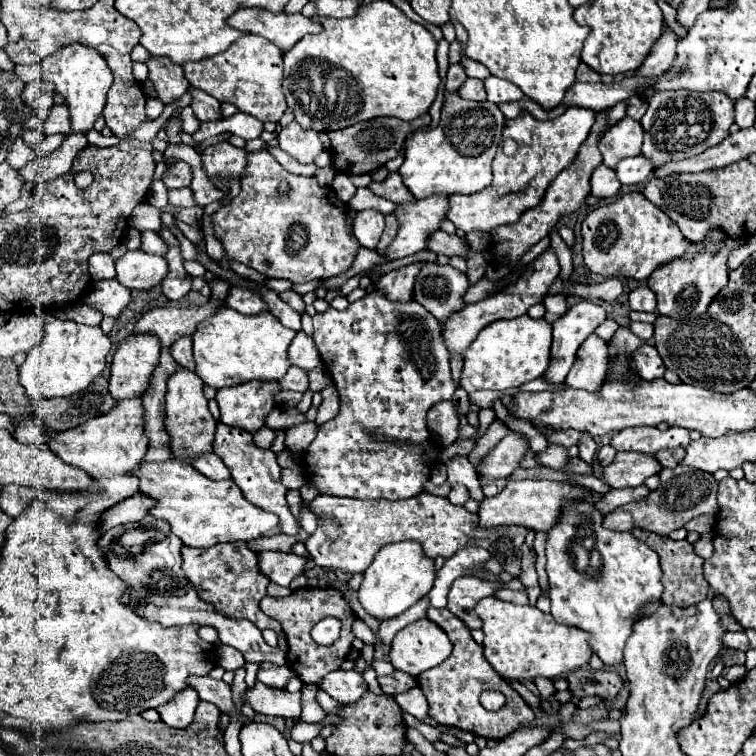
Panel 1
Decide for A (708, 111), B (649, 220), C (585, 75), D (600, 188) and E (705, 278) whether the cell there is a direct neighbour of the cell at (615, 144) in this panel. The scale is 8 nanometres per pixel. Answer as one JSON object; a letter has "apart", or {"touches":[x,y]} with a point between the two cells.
{"A":{"touches":[643,135]},"B":"apart","C":"apart","D":{"touches":[607,165]},"E":"apart"}

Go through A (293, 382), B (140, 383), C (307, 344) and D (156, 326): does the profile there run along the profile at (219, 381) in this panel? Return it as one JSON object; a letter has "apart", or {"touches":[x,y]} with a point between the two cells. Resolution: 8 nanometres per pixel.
{"A":{"touches":[285,373]},"B":"apart","C":{"touches":[288,348]},"D":{"touches":[205,319]}}

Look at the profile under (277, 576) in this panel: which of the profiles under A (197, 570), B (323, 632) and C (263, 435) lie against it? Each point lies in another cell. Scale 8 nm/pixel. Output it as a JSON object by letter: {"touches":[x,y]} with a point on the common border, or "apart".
{"A":{"touches":[260,570]},"B":"apart","C":"apart"}

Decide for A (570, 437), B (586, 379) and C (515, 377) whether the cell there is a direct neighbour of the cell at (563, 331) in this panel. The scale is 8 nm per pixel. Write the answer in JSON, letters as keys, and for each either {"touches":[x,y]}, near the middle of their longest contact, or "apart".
{"A":"apart","B":{"touches":[575,356]},"C":{"touches":[549,351]}}

